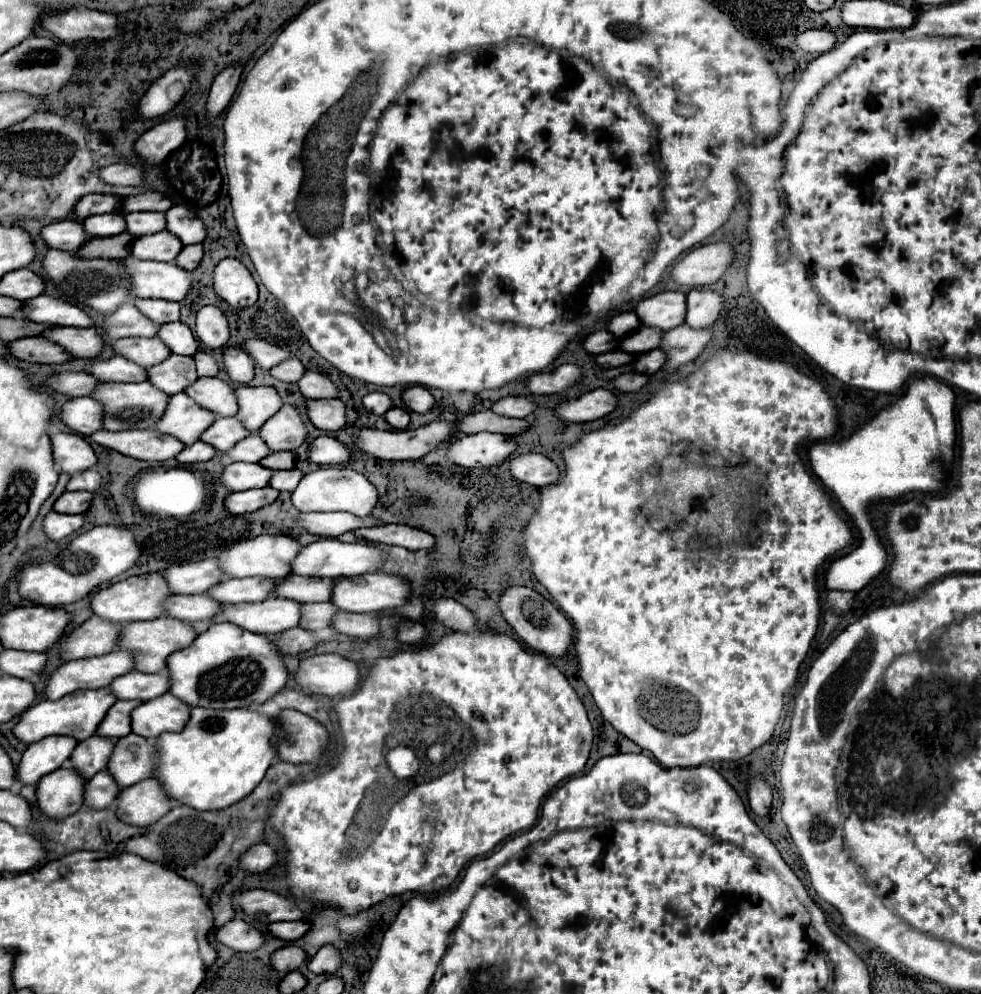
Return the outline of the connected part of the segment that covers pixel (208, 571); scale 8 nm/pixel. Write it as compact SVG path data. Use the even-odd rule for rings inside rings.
M215 558L171 564L169 568L159 570L159 574L165 578L173 594L203 594L213 584L217 584L217 580L227 580L227 576L221 576L221 572L217 572Z

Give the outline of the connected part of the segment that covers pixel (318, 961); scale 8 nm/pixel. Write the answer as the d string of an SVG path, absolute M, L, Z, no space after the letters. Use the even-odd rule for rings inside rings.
M323 946L309 962L307 970L313 974L333 974L343 964L341 954L333 946Z

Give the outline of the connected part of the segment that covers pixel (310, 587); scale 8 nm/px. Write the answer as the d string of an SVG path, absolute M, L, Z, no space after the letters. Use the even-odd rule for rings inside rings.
M289 574L275 586L273 596L295 600L301 604L303 602L328 602L331 598L331 590L333 590L333 582L327 578L321 580L321 578Z

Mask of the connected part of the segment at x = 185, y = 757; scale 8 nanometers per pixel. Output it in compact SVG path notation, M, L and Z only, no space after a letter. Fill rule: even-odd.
M193 708L191 716L181 732L167 732L155 740L157 750L157 780L165 788L165 794L189 808L195 810L223 810L231 804L243 800L253 788L263 780L271 760L277 756L273 738L279 734L279 726L269 716L235 708L235 710L207 710L207 708Z

